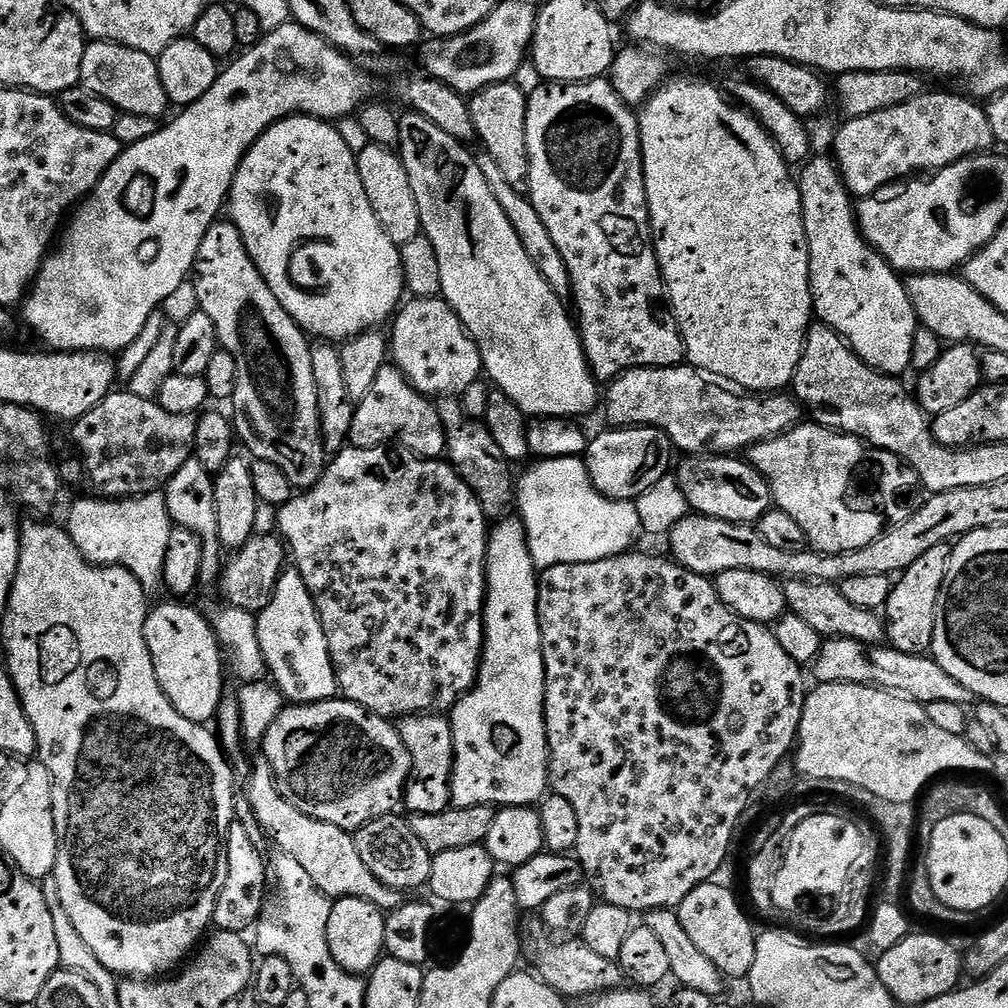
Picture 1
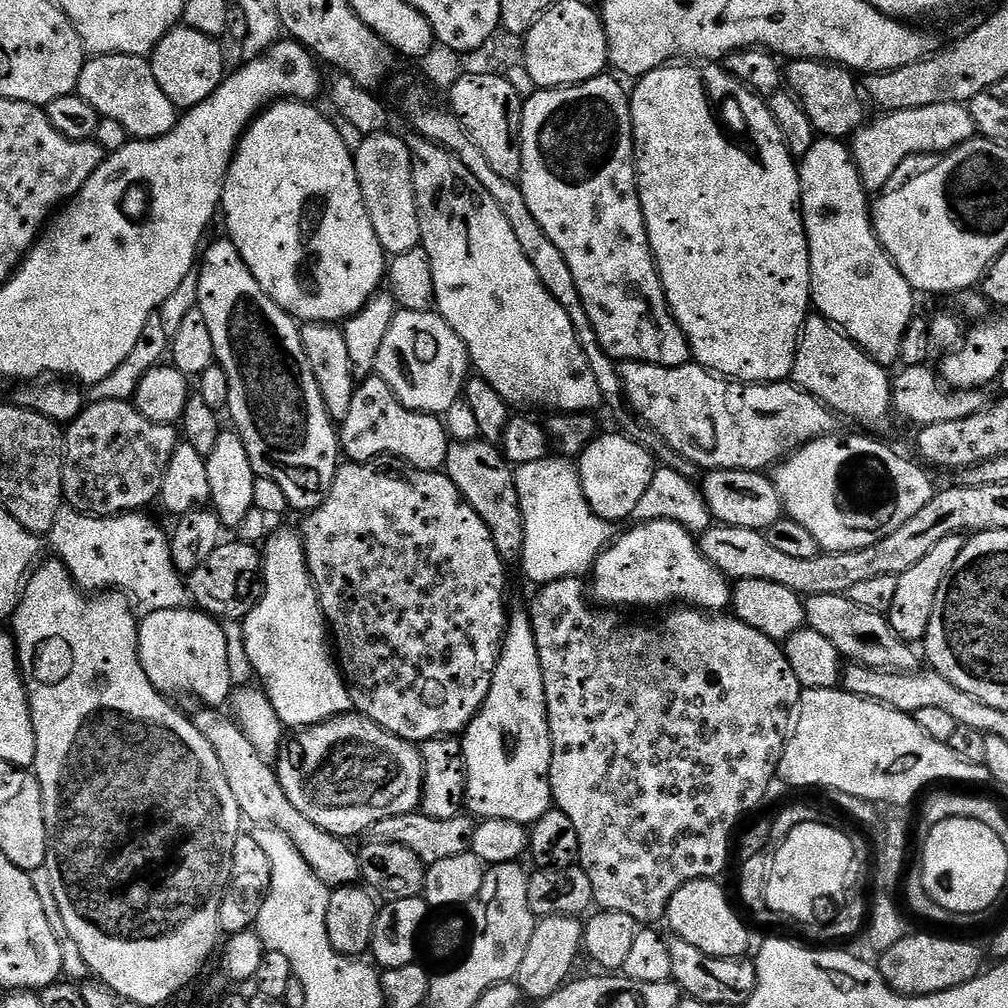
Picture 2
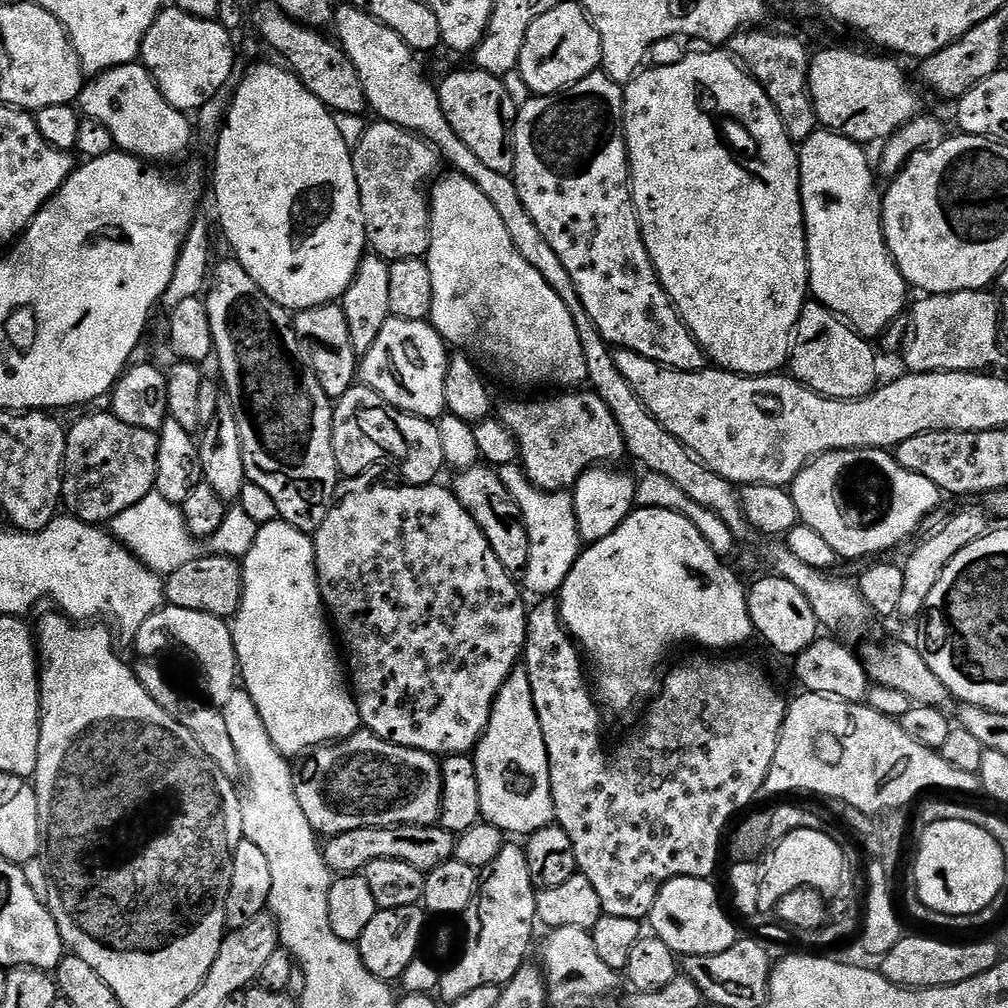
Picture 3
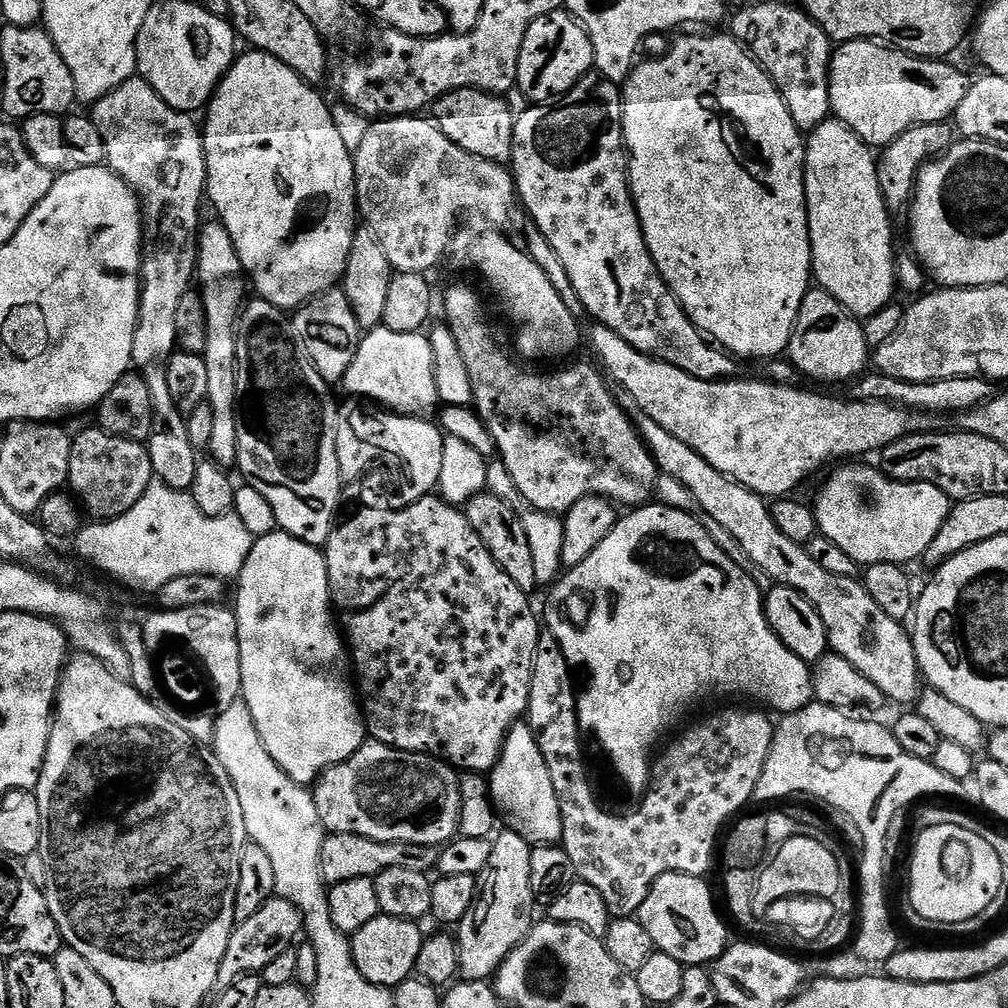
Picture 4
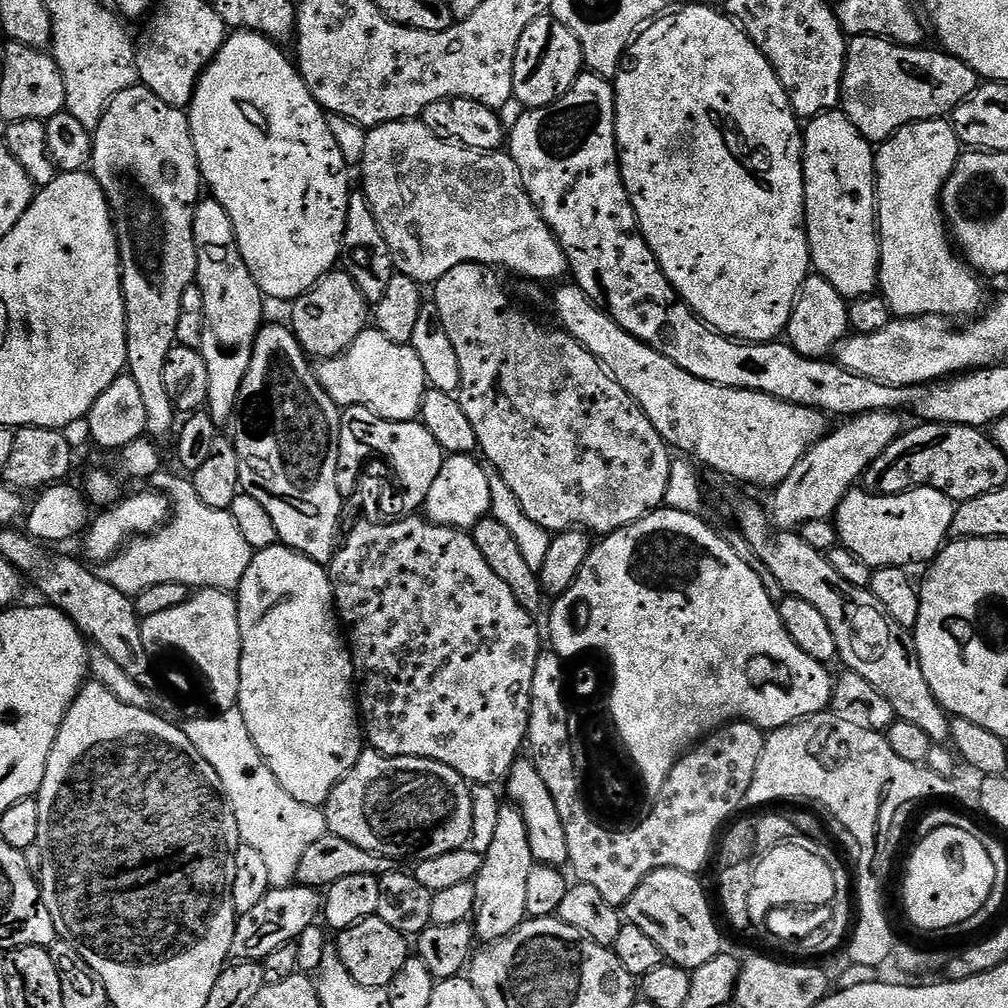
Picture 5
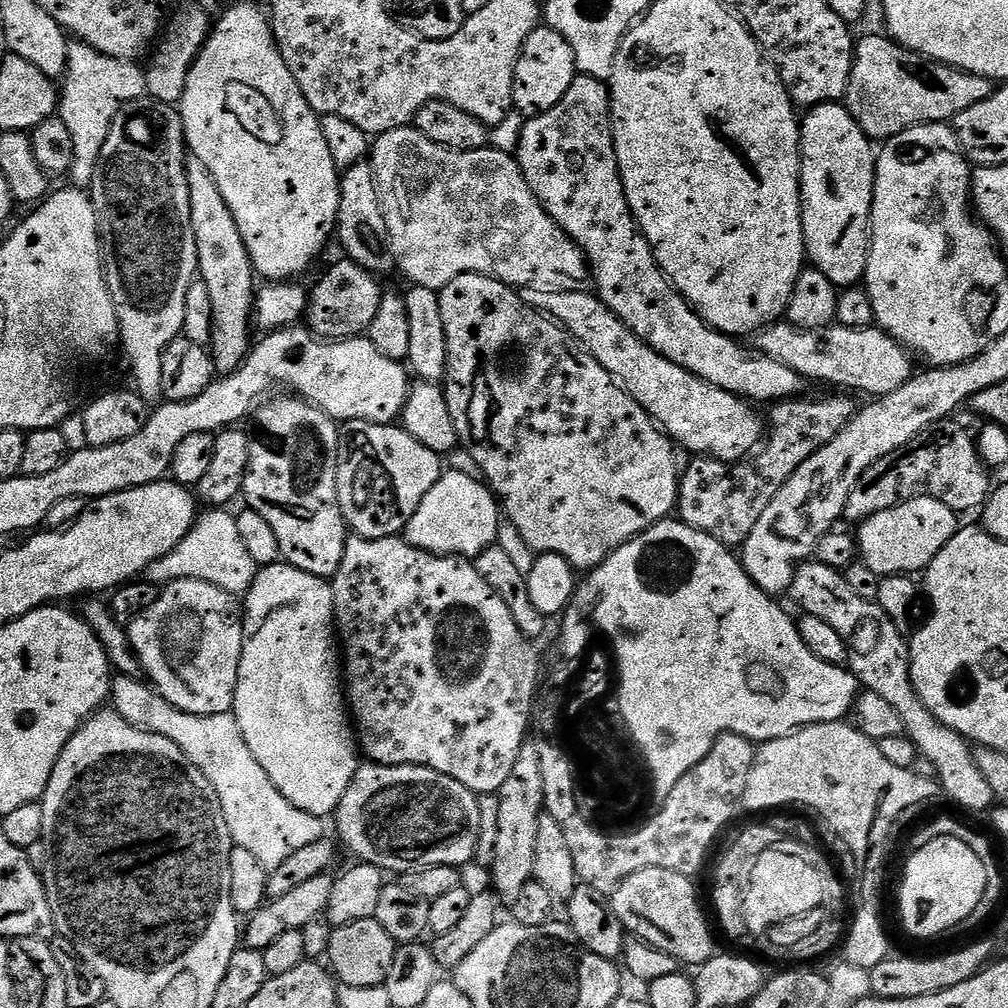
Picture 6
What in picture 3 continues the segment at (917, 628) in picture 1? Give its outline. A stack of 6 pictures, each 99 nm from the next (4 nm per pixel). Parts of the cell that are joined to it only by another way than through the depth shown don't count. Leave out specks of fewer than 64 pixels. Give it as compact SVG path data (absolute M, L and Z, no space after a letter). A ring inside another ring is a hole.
M983 507L980 508L964 508L957 516L950 517L933 536L926 537L909 554L908 561L903 561L902 567L906 578L906 591L902 594L902 606L899 611L901 617L923 617L928 607L930 594L935 592L938 586L938 578L942 578L947 568L952 566L953 558L958 554L962 554L962 550L966 550L966 546L976 544L978 538L989 535L989 513Z

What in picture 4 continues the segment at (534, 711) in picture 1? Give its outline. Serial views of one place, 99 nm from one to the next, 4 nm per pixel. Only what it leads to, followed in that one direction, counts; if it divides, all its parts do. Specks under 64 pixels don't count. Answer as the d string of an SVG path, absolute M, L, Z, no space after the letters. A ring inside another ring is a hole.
M518 722L508 731L502 754L490 773L492 803L498 809L511 831L517 832L533 846L556 846L562 841L562 810L558 806L558 794L554 794L554 782L550 782L550 770L546 770L546 758L538 750L527 723Z

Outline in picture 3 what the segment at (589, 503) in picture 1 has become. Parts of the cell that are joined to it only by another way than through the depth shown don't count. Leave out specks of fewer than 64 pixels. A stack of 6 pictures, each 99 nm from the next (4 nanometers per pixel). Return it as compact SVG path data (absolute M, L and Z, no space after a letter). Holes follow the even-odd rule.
M519 463L499 465L498 471L506 490L510 490L514 502L518 502L518 506L522 510L524 525L530 538L530 558L528 559L526 570L522 573L523 591L528 594L533 592L536 598L555 597L559 593L560 587L566 583L570 570L575 568L576 560L580 557L582 551L582 541L576 515L574 514L572 497L567 491L544 492L536 487L536 485L528 481L528 475L525 474L523 467Z

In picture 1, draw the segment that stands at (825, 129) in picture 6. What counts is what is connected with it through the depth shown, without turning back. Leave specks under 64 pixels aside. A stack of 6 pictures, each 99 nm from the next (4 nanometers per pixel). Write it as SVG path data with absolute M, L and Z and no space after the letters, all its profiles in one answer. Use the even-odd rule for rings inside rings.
M813 155L799 169L798 183L808 235L808 277L812 279L815 319L833 328L848 343L849 348L855 350L856 356L862 358L862 362L866 362L874 371L884 376L903 377L903 372L912 368L910 350L914 350L914 334L918 327L912 303L904 288L904 280L860 235L853 197L840 179L840 169L836 167L836 161L831 155Z

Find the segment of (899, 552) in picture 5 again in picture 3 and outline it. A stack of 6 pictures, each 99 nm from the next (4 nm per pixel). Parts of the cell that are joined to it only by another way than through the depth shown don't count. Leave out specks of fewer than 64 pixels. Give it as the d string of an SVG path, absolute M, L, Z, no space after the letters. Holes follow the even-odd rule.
M855 448L827 452L807 464L790 485L792 501L799 523L810 526L841 558L860 560L863 556L876 558L879 552L888 552L908 540L920 528L920 523L940 504L942 493L930 478L906 470L891 451L882 448Z

